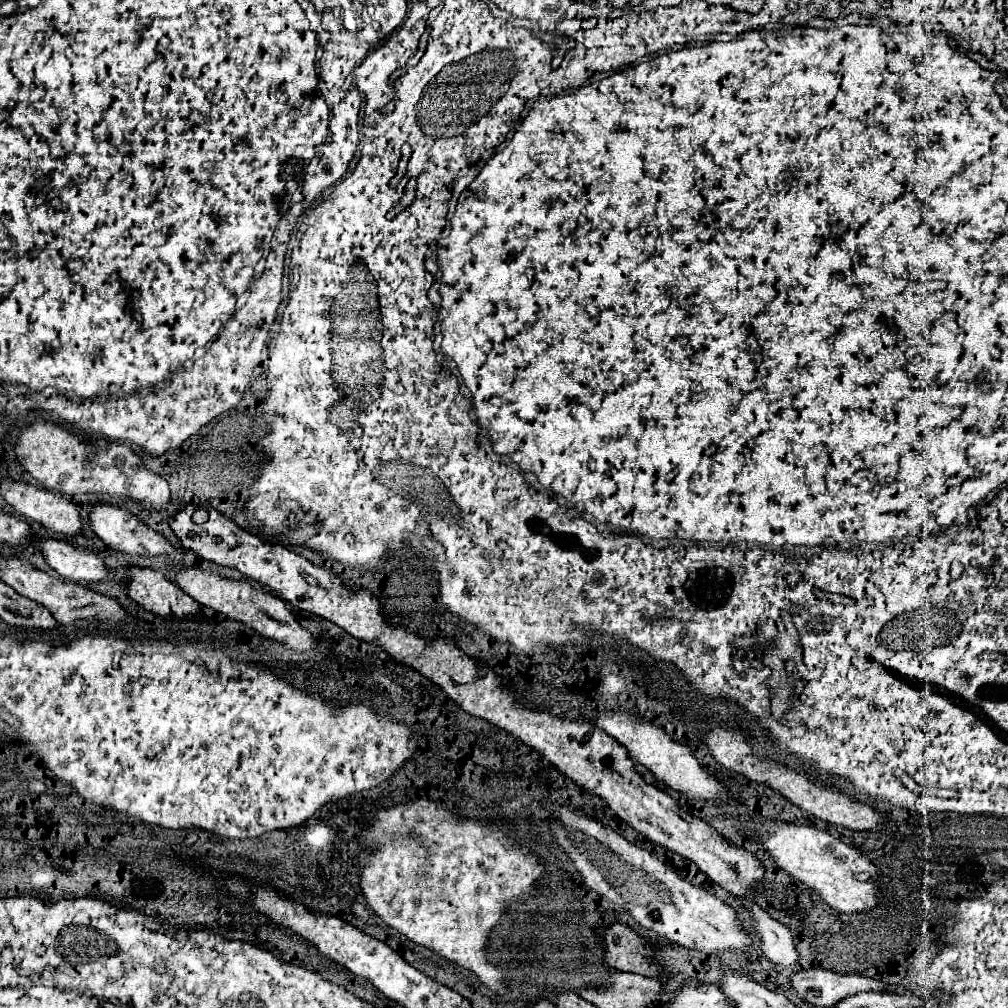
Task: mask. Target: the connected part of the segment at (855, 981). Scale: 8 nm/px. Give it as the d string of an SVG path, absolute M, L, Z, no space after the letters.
M800 969L790 977L792 991L814 1007L832 1007L836 1001L868 989L892 991L882 981L860 975L838 975L826 969Z

